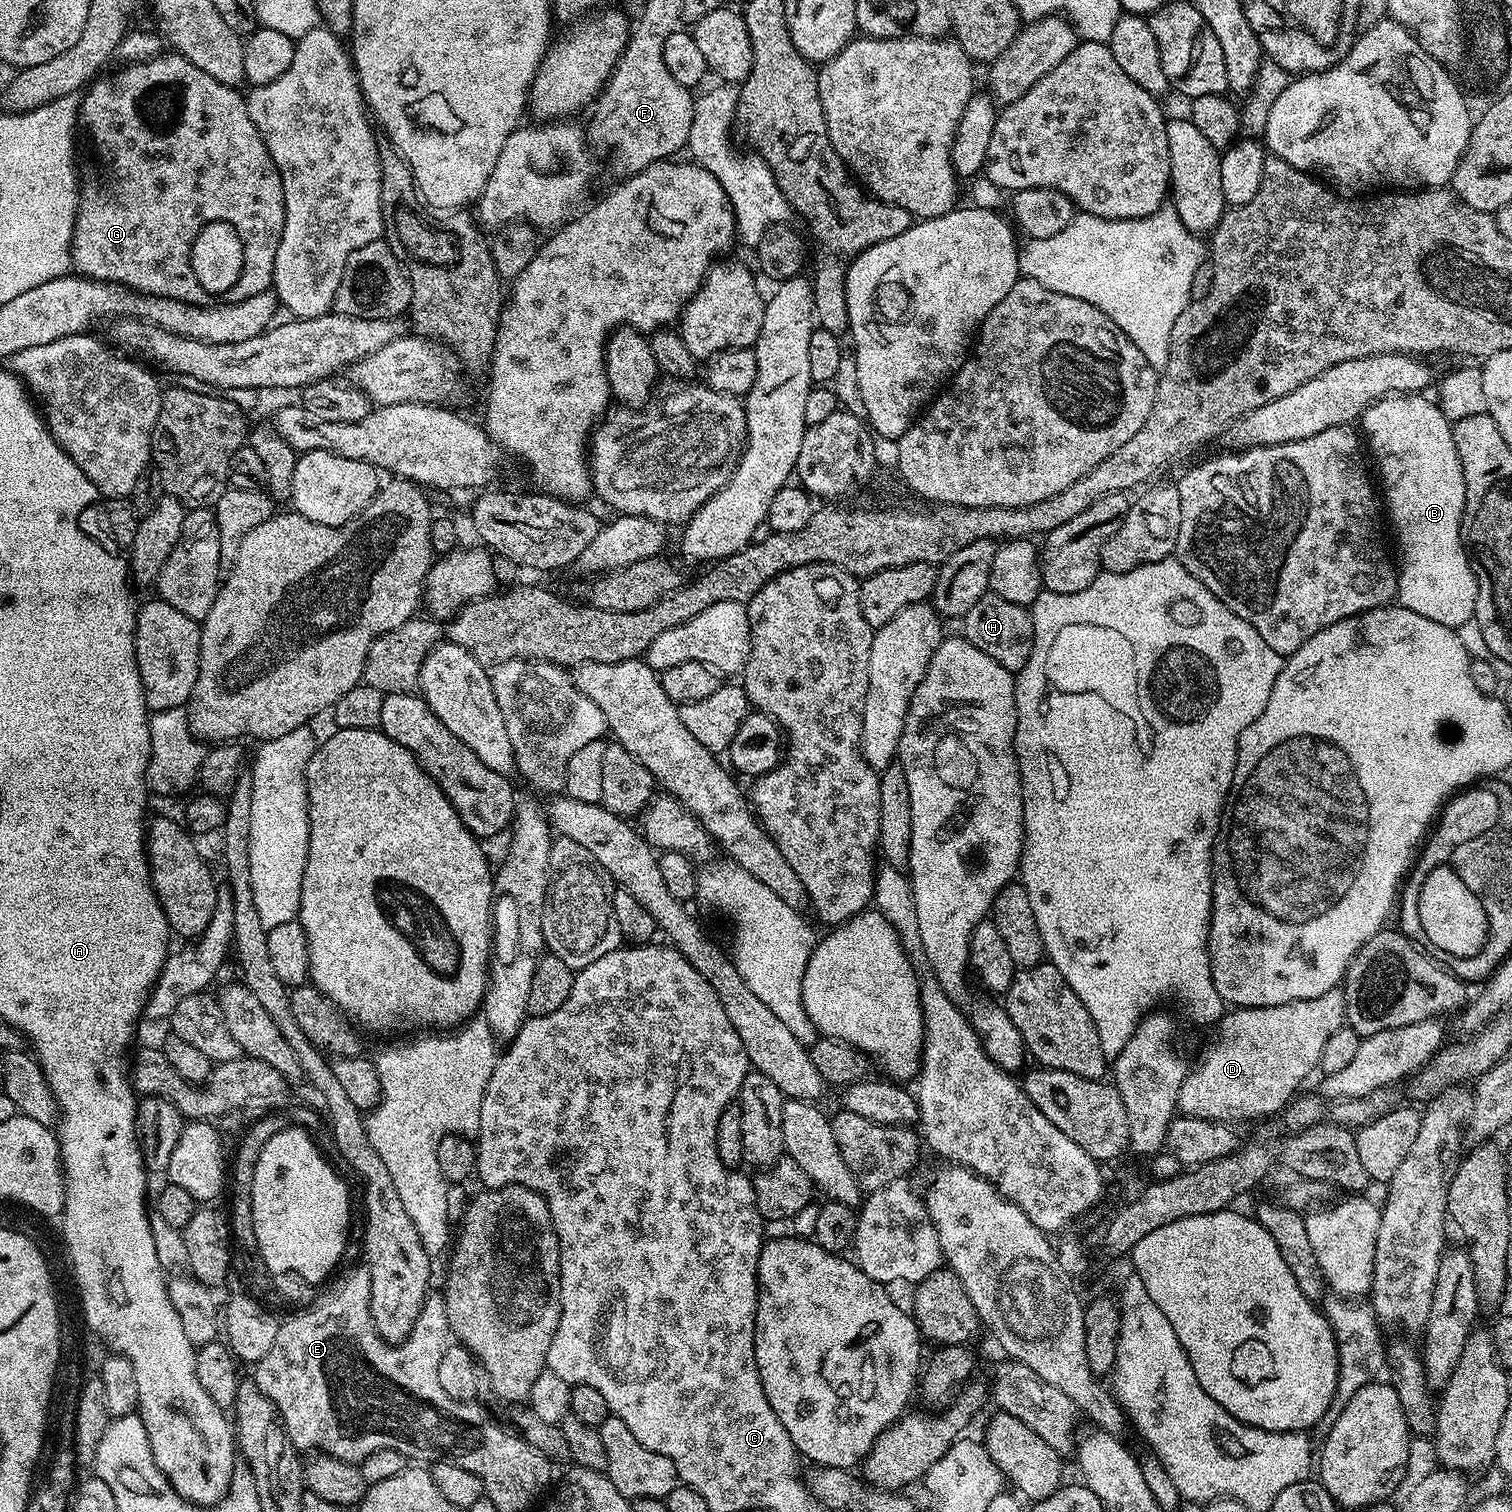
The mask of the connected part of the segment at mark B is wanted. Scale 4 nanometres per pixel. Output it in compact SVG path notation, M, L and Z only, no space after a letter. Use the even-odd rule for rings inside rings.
M1393 394L1375 400L1364 411L1363 435L1367 447L1369 444L1376 455L1376 468L1384 479L1382 500L1400 547L1396 573L1399 607L1458 630L1475 617L1478 602L1476 571L1460 535L1466 482L1454 446L1452 424L1442 414L1439 403L1431 404L1426 397Z

